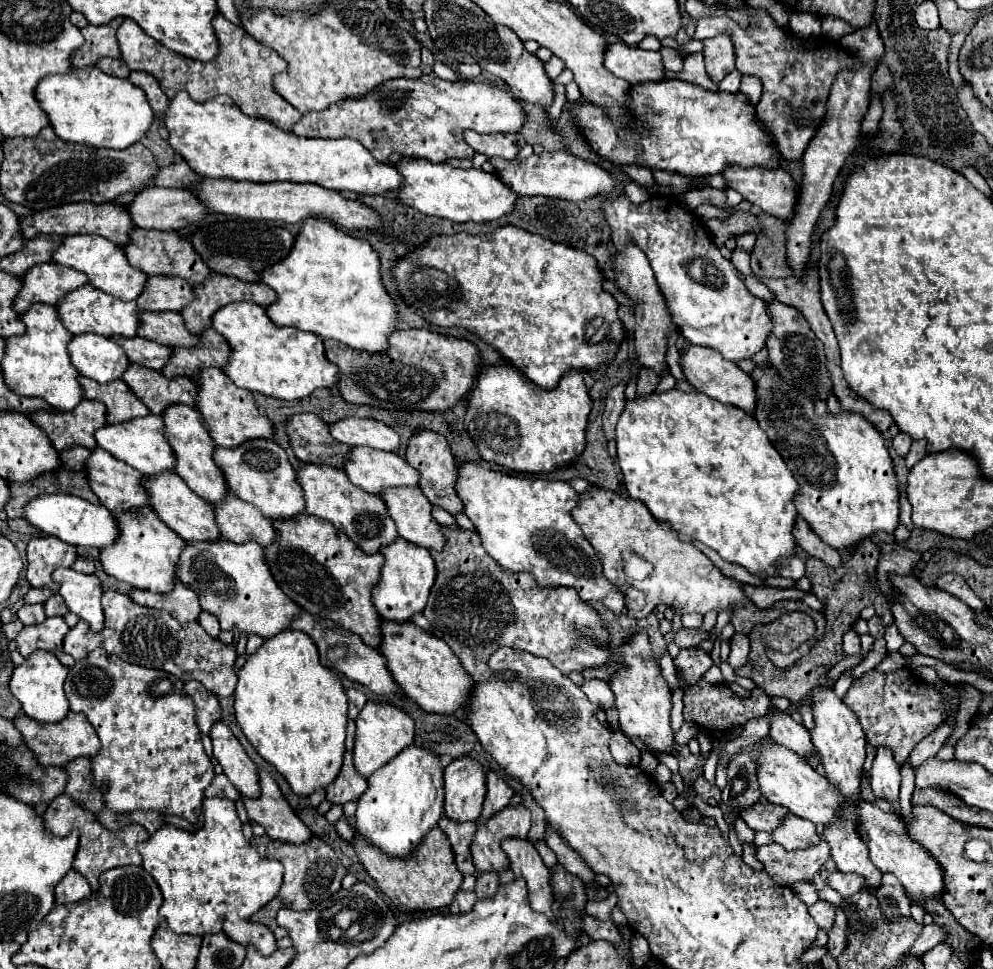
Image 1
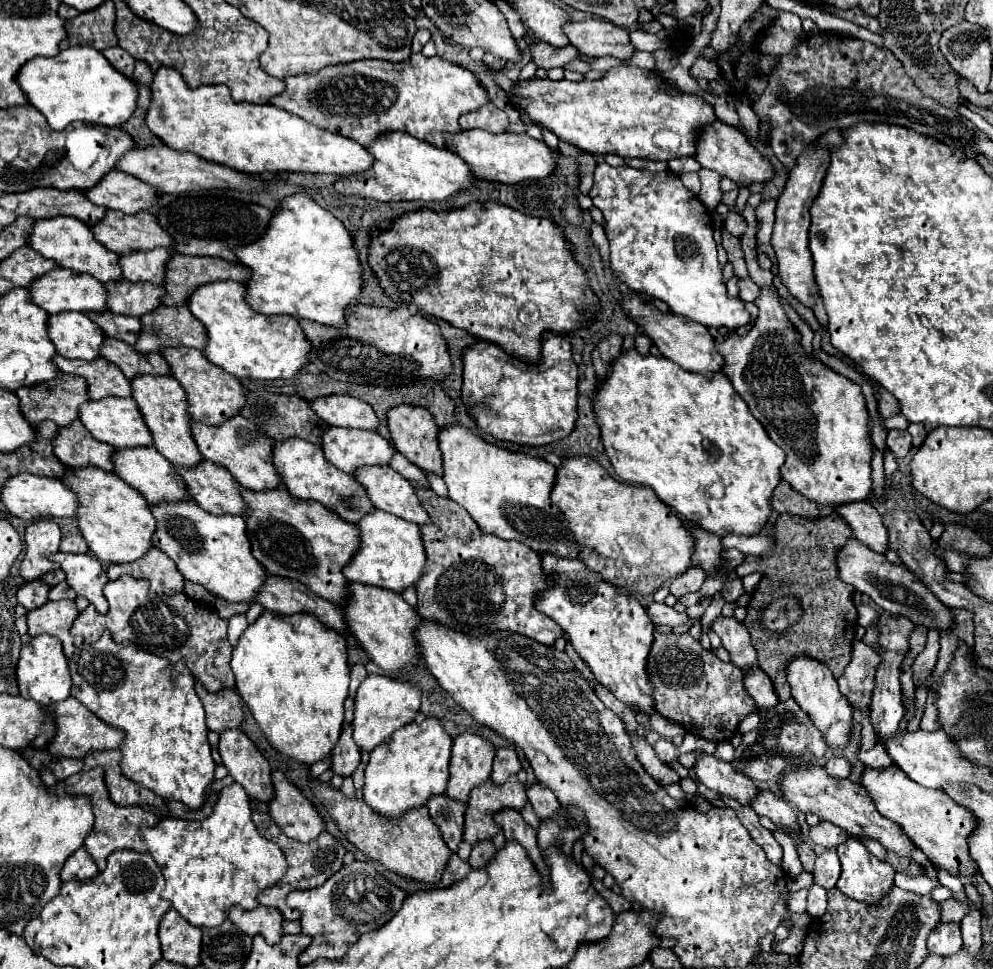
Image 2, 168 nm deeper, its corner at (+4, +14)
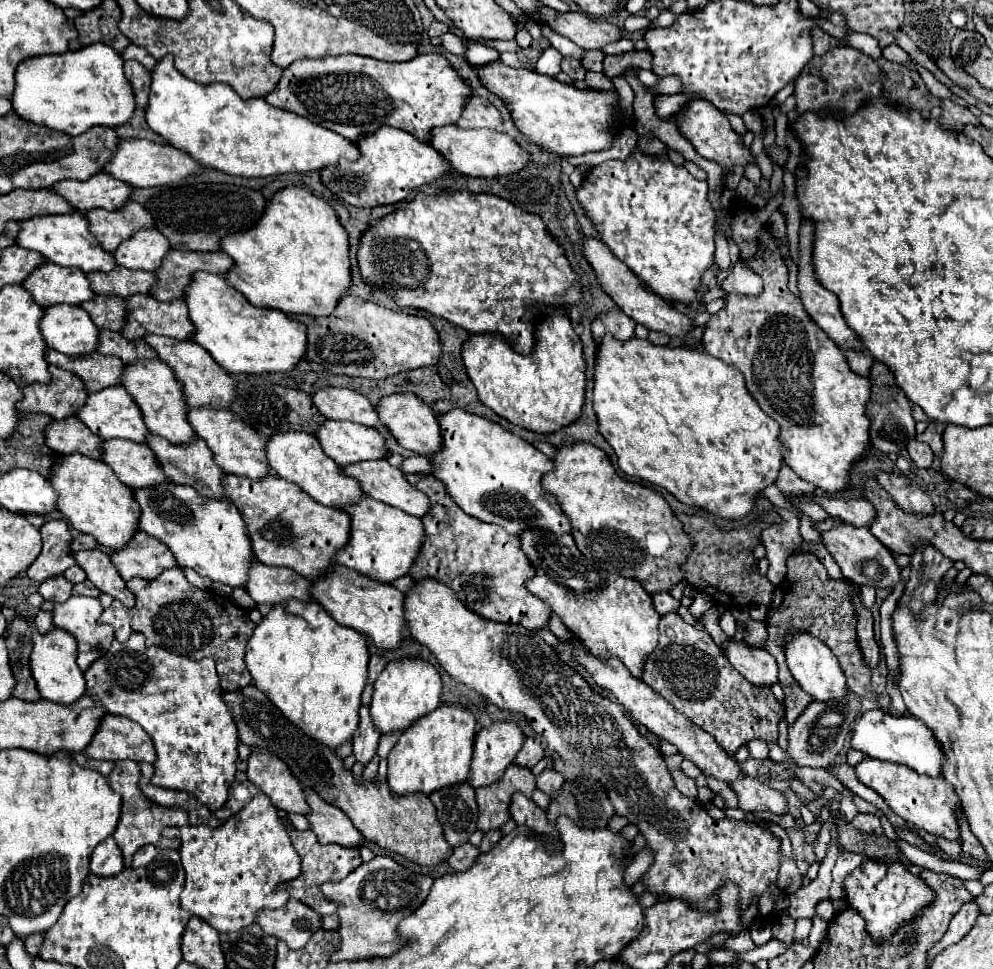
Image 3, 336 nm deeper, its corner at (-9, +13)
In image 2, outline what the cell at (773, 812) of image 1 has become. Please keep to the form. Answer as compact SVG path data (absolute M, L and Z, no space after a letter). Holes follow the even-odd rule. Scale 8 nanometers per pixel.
M701 753L695 761L693 771L699 783L703 783L707 789L729 795L737 799L741 805L749 805L749 799L753 799L757 793L755 783L749 777L737 773L731 763L721 761L715 755Z

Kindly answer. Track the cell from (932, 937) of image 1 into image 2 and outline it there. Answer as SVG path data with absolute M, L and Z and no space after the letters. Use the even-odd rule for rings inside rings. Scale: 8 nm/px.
M955 899L943 901L941 903L941 921L949 921L949 923L961 923L961 919L975 909L973 903L959 903Z

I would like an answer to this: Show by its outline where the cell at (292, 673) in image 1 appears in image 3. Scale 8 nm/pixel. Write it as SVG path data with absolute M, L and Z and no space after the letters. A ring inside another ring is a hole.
M290 600L274 606L254 628L254 634L246 644L246 666L252 674L252 684L262 690L270 702L274 702L274 706L278 706L278 710L282 710L282 714L290 718L290 722L294 722L304 734L316 738L316 742L338 748L356 732L360 694L368 678L366 638L356 630L334 622L318 602Z

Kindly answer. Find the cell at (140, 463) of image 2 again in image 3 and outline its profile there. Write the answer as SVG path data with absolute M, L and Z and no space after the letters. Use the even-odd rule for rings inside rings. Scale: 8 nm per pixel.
M106 440L102 444L102 462L106 462L130 488L146 488L170 482L146 444L136 444L130 440Z

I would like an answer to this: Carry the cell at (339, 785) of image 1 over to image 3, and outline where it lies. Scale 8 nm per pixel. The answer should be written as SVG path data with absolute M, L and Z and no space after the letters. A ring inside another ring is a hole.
M362 706L360 708L360 726L352 738L352 754L354 754L356 762L366 766L372 760L372 756L376 754L378 738L380 738L380 732L374 728L374 724L370 720L368 706Z

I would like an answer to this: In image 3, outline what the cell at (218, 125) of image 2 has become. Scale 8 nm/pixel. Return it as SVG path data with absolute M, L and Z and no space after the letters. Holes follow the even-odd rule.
M170 56L162 58L152 70L152 92L146 108L146 122L166 142L188 152L196 162L204 164L206 168L214 168L232 176L260 178L260 176L274 176L286 172L312 172L312 170L322 170L330 164L336 166L340 160L350 160L350 162L358 160L358 150L356 150L358 146L354 146L350 140L326 128L320 128L318 124L294 112L270 106L264 98L242 100L228 84L214 82L204 86L192 82L190 78L186 78L176 70L174 60Z

